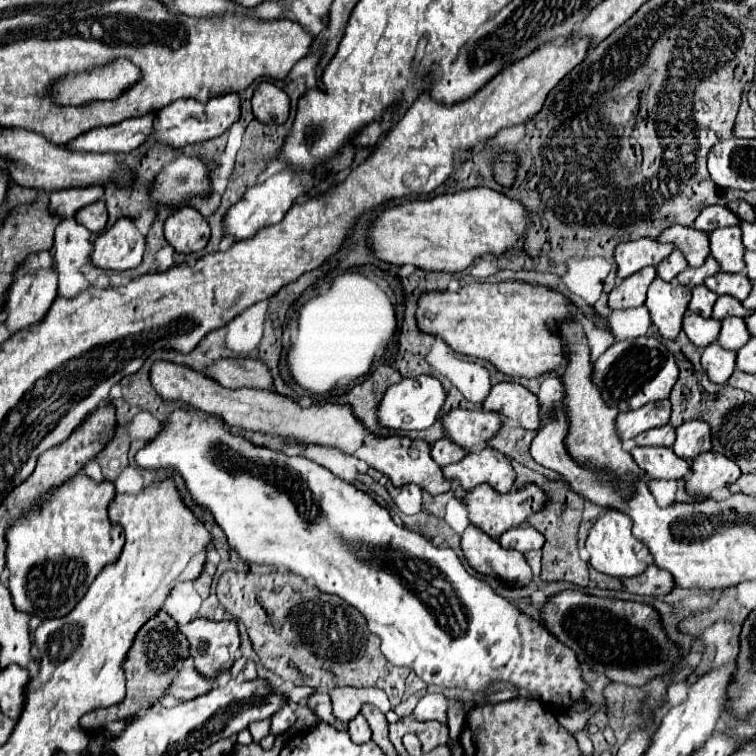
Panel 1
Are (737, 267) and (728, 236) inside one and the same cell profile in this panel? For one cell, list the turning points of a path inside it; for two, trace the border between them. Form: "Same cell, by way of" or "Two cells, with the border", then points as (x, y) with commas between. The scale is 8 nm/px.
Same cell, by way of (735, 253), (730, 248)

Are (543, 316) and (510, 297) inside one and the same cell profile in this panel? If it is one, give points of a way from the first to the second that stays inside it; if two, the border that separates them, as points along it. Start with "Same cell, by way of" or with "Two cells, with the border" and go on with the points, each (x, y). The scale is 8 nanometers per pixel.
Same cell, by way of (527, 308)

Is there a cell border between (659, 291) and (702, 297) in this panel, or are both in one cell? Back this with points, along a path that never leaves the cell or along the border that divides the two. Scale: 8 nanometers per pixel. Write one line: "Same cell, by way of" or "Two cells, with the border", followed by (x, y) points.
Two cells, with the border (687, 313), (688, 302), (691, 301), (692, 297), (692, 288)

